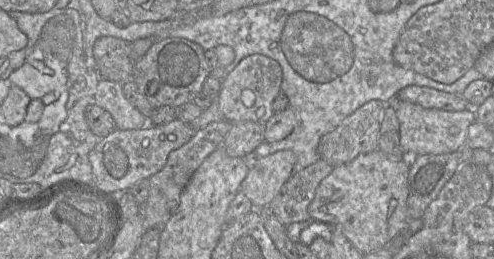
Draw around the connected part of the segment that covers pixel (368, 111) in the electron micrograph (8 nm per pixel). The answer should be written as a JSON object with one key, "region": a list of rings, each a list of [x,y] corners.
{"region":[[[371,100],[349,115],[319,142],[322,160],[333,167],[348,163],[363,153],[379,147],[381,117],[386,104]]]}

